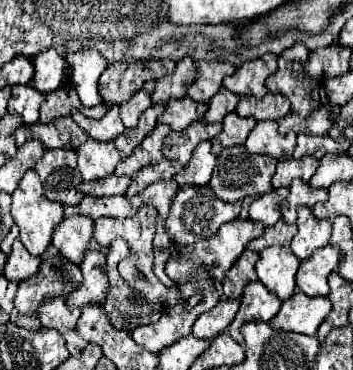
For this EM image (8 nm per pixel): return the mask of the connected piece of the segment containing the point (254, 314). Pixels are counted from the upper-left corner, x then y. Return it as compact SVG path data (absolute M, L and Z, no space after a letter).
M253 281L245 287L241 295L241 307L229 325L229 335L243 345L243 337L239 333L241 325L247 321L271 321L281 309L281 299L273 295L271 289L265 289L261 281Z

